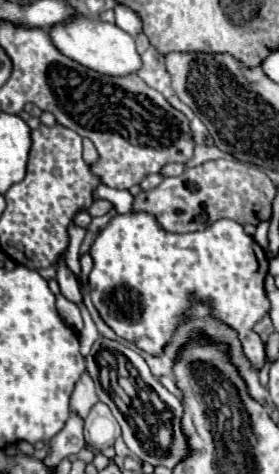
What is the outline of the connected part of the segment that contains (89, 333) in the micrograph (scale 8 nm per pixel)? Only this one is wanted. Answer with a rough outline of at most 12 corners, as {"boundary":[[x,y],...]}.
{"boundary":[[83,302],[78,304],[84,321],[78,333],[85,358],[100,334]]}

